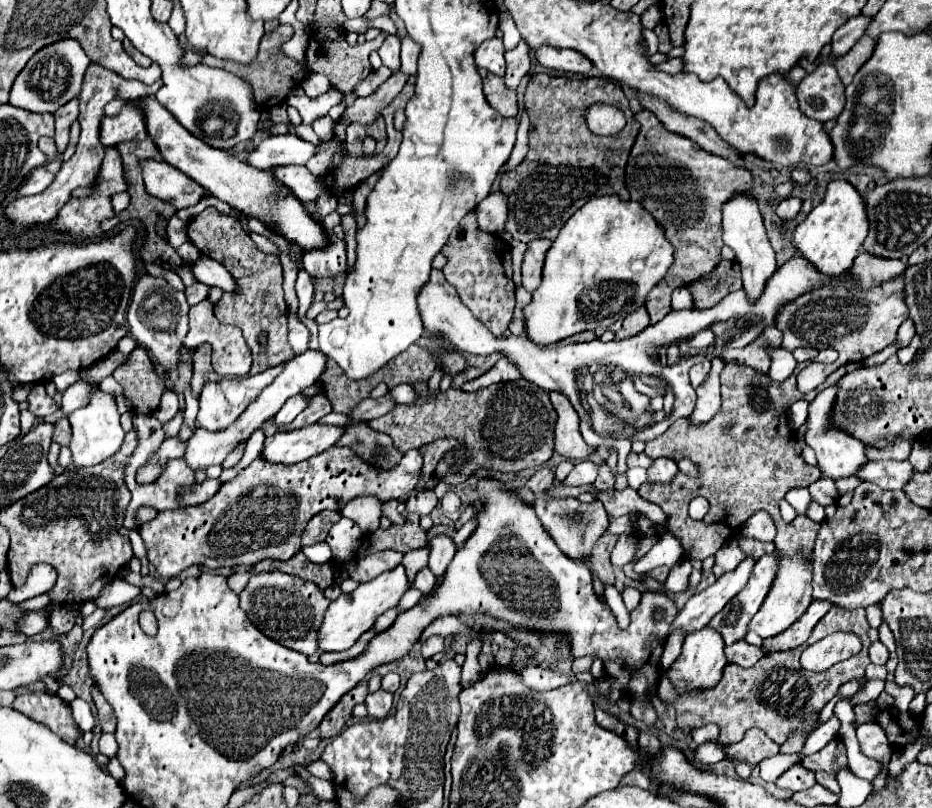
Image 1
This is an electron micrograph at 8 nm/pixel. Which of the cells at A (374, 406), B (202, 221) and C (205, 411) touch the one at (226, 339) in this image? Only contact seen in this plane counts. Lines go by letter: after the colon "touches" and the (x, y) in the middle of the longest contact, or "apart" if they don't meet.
A: apart
B: touches (231, 325)
C: touches (234, 377)

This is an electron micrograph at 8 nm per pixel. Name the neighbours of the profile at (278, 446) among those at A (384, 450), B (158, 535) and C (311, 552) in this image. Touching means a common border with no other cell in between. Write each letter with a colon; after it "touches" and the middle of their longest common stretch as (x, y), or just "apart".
A: touches (340, 436)
B: touches (296, 462)
C: apart

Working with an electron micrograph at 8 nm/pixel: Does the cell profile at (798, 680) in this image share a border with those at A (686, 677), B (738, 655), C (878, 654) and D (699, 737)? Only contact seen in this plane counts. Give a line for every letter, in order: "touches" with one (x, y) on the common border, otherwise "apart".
A: touches (695, 688)
B: touches (744, 666)
C: touches (868, 652)
D: touches (708, 724)

